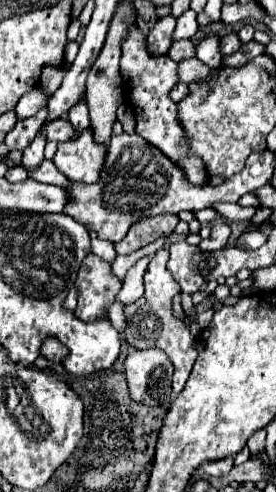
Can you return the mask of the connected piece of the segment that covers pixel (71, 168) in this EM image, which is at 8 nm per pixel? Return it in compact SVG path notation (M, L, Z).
M86 129L76 141L58 143L54 165L72 181L96 183L106 161L106 151L108 145L94 143L94 133Z

